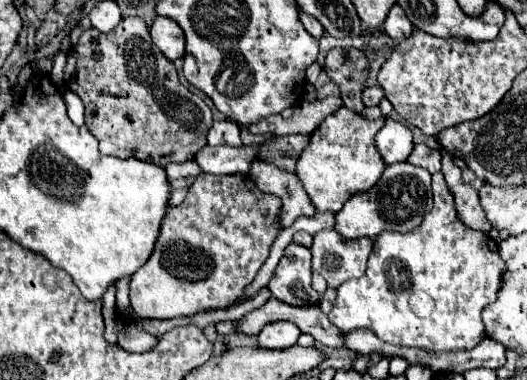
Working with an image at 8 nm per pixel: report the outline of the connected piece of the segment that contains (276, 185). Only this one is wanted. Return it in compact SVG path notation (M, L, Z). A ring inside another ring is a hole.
M254 162L250 170L250 178L256 186L266 192L274 194L282 200L282 210L278 214L278 228L290 228L300 216L314 216L314 206L310 204L308 194L304 192L302 184L294 174L288 174L274 164L268 162Z

